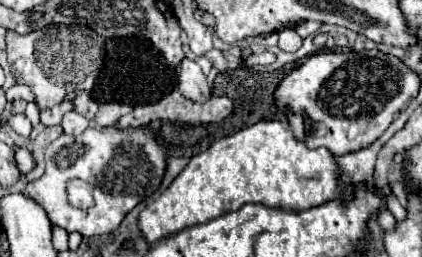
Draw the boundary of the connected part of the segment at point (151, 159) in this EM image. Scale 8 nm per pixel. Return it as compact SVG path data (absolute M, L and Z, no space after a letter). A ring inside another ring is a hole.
M112 125L112 127L102 127L102 129L90 127L88 131L84 131L78 137L70 137L64 133L56 141L52 141L50 147L46 149L46 173L38 181L32 181L26 185L26 195L30 199L42 203L42 207L46 209L46 213L54 225L66 229L68 233L76 231L84 237L96 237L96 235L116 231L118 225L122 223L122 219L126 217L126 213L132 211L140 201L144 201L148 195L152 195L160 187L160 181L162 181L164 169L166 169L164 163L166 163L164 147L158 141L154 141L154 133L146 131L146 129L118 131L116 125ZM72 179L84 179L94 185L94 205L92 207L78 209L68 203L68 183Z

